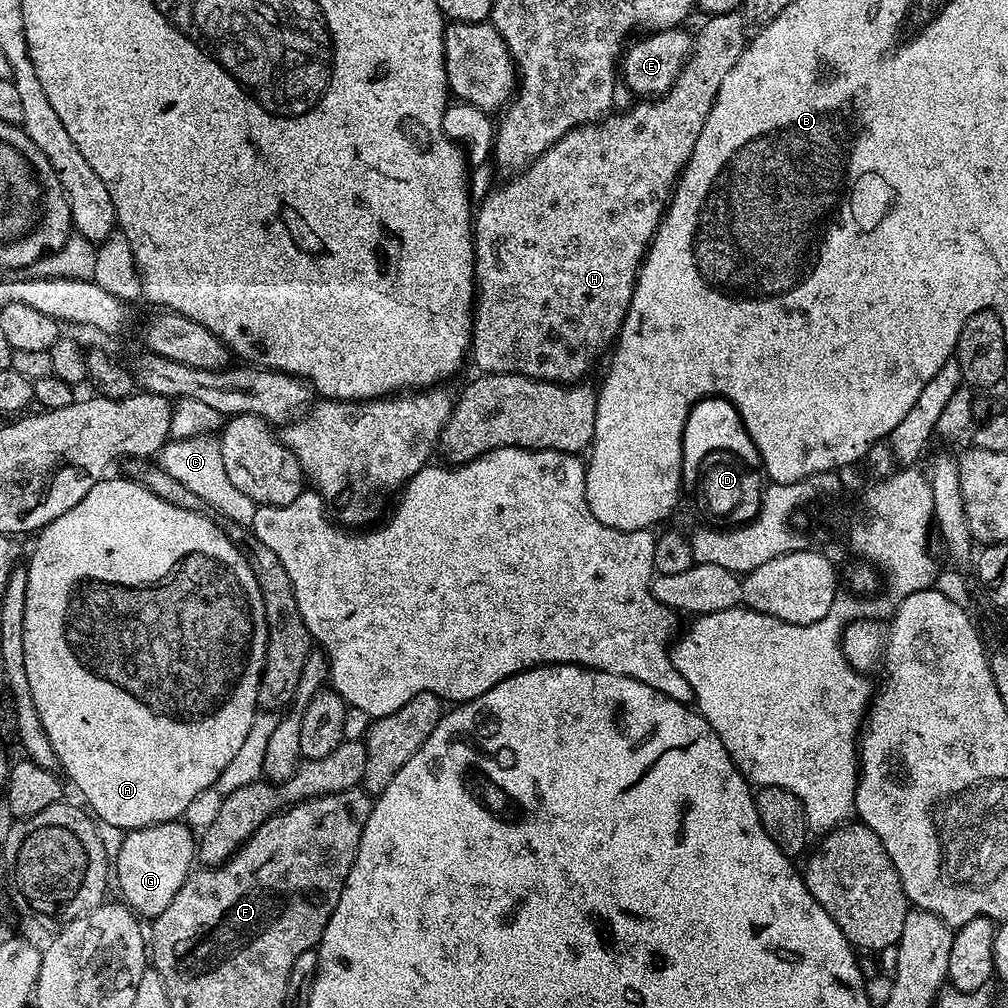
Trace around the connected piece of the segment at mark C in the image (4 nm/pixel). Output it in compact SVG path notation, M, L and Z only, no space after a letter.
M209 434L190 439L170 440L160 451L160 465L172 478L182 483L182 486L197 494L198 498L202 498L209 509L212 507L218 513L228 516L227 519L233 524L252 524L258 506L227 477L217 437Z

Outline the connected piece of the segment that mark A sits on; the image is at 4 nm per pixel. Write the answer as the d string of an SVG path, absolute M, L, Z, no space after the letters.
M105 478L97 482L66 514L54 518L45 528L41 528L36 540L36 553L26 561L28 570L28 581L26 582L26 626L24 627L24 641L26 642L26 678L30 678L30 694L34 694L34 706L38 710L38 718L42 718L42 726L46 730L46 738L50 738L50 746L54 746L57 765L62 769L63 775L72 779L72 784L84 795L83 803L90 809L91 815L95 817L101 825L109 824L112 828L124 828L131 830L144 827L152 827L155 824L170 823L179 821L184 815L183 812L203 794L207 788L211 789L215 785L218 774L226 770L226 766L234 759L234 754L238 754L242 742L246 742L246 734L250 734L250 726L258 714L260 704L260 679L264 673L264 659L268 649L268 623L266 622L266 606L264 605L264 595L260 589L258 578L250 566L250 562L240 551L240 545L235 544L227 531L223 527L219 528L210 517L204 516L203 511L191 512L185 508L179 508L173 504L168 504L158 494L154 494L150 489L144 488L134 480L121 478L121 480L111 480Z

